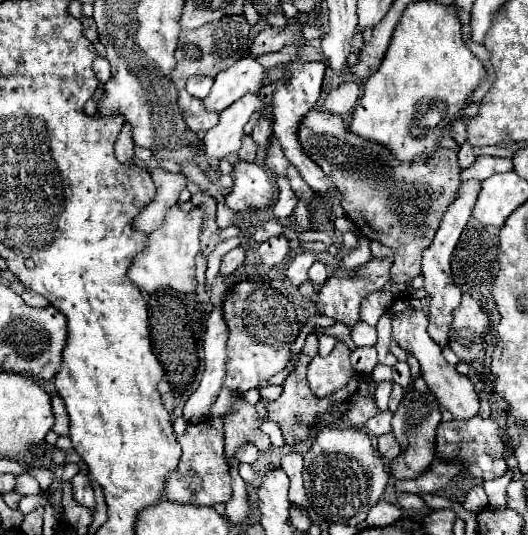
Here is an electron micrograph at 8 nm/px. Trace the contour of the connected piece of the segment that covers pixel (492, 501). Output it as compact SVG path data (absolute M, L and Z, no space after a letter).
M508 471L506 475L492 479L492 481L484 481L484 489L488 495L488 505L490 507L498 507L504 509L506 507L506 487L512 481L512 471Z

